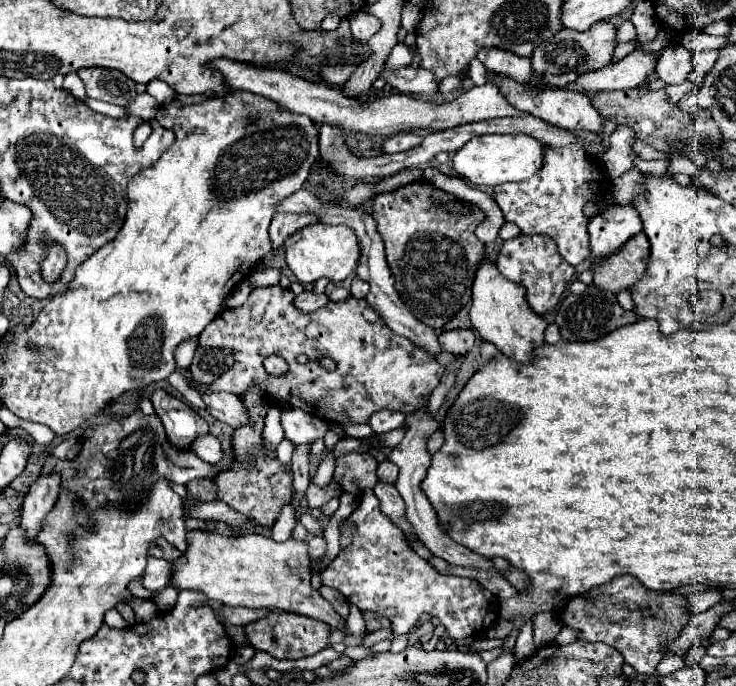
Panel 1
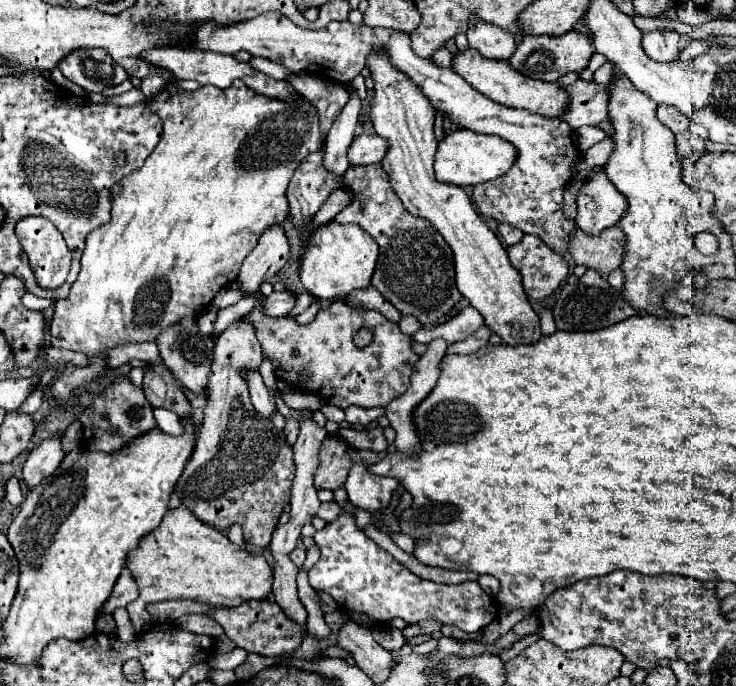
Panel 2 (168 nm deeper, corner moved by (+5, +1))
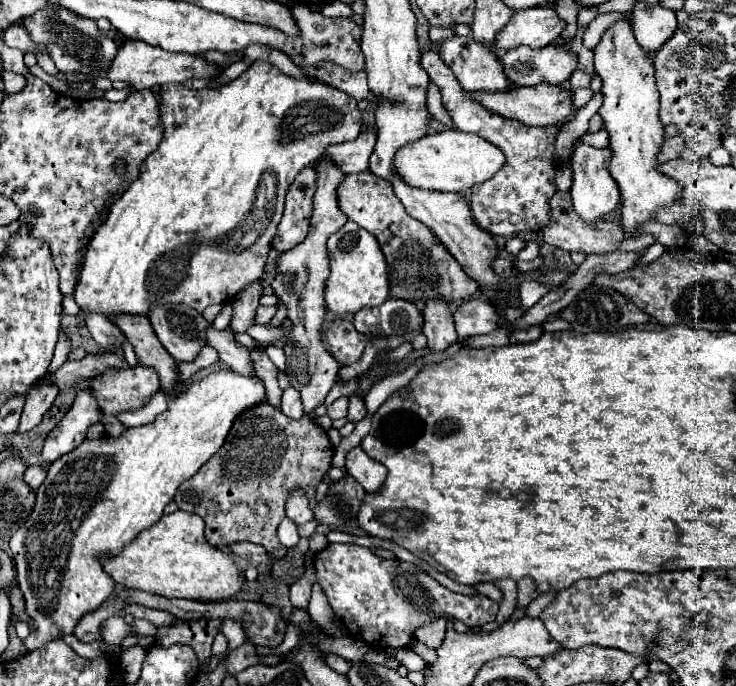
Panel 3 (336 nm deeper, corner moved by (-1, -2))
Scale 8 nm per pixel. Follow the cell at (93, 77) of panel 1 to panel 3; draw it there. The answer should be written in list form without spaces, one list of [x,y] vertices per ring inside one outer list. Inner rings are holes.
[[[48,1],[46,7],[38,9],[34,15],[22,17],[20,23],[36,43],[44,45],[58,71],[88,71],[88,75],[96,79],[98,73],[104,71],[104,67],[108,67],[108,63],[112,61],[112,55],[116,55],[116,41],[110,35],[102,33],[96,27],[96,21],[84,19],[74,11],[60,7],[58,3]]]

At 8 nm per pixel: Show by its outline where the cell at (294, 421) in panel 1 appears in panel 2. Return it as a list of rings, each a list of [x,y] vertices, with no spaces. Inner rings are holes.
[[[248,372],[244,374],[248,380],[248,388],[250,388],[250,398],[252,398],[252,406],[256,408],[258,414],[262,414],[264,418],[272,418],[272,414],[276,412],[276,402],[272,392],[264,386],[260,372]]]

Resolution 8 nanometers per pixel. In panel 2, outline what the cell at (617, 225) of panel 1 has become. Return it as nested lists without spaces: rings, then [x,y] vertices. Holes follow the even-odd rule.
[[[596,174],[578,194],[576,224],[584,234],[596,236],[606,228],[618,226],[628,210],[628,200],[610,184],[606,174]]]

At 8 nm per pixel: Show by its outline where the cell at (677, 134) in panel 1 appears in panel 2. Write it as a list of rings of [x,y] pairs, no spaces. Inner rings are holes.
[[[576,80],[564,88],[570,94],[570,108],[564,118],[574,130],[580,126],[598,126],[600,122],[610,122],[608,102],[610,102],[610,82],[598,84],[594,80]]]

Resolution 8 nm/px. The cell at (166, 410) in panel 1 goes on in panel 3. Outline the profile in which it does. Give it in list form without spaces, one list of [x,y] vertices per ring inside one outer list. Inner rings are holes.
[[[120,313],[114,317],[116,327],[126,335],[126,339],[132,343],[136,357],[140,365],[150,365],[158,371],[162,389],[174,397],[176,391],[176,361],[164,351],[162,343],[156,339],[156,333],[152,331],[152,325],[148,317],[144,315],[128,315]]]

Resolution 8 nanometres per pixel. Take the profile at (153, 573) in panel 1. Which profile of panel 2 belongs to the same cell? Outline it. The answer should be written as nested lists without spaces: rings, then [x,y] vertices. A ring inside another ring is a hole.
[[[124,568],[112,594],[110,594],[110,598],[108,598],[108,602],[104,604],[104,612],[114,612],[116,608],[130,604],[132,600],[138,598],[138,594],[140,594],[140,590],[138,590],[136,578],[130,574],[128,568]]]

